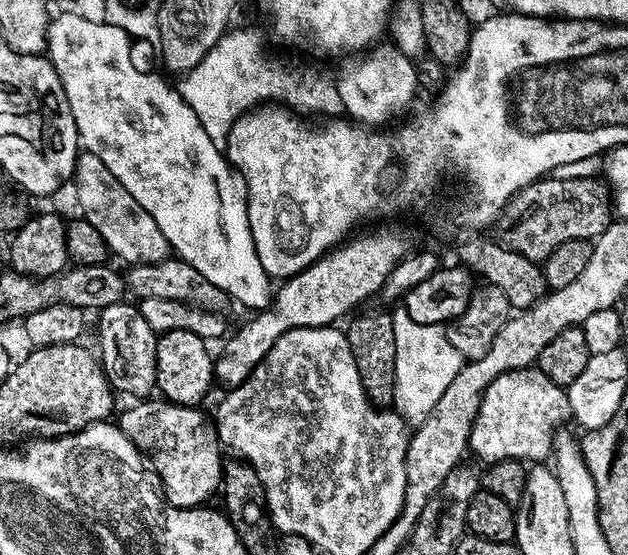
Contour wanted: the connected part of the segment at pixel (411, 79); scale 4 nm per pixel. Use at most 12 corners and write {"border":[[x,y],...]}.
{"border":[[394,43],[340,68],[342,109],[369,126],[403,113],[416,63]]}

